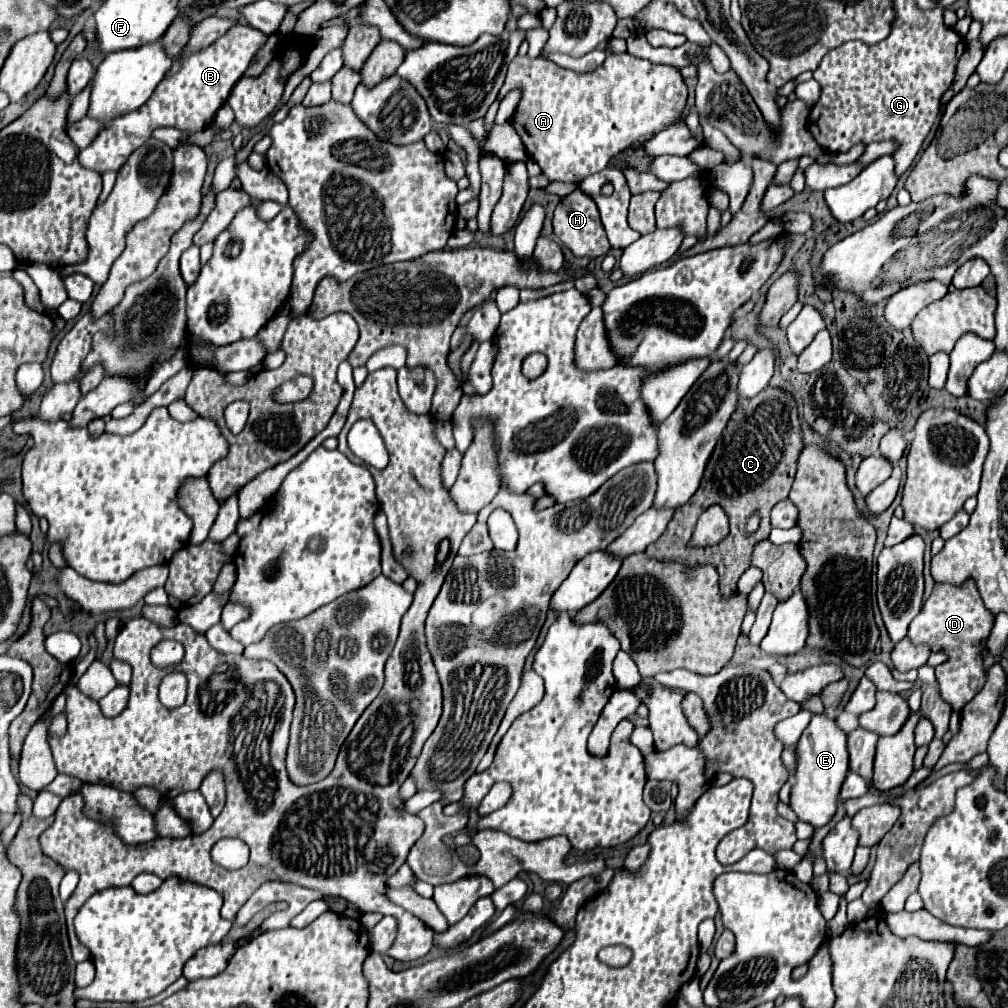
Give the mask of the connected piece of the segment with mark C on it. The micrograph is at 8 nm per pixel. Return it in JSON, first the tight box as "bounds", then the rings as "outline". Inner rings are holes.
{"bounds":[647,387,801,597],"outline":[[[765,387],[753,399],[739,399],[739,407],[729,419],[723,437],[707,463],[701,487],[693,499],[685,503],[685,507],[677,507],[665,533],[647,549],[647,555],[659,561],[679,561],[687,567],[695,563],[715,565],[719,571],[721,595],[731,597],[737,591],[739,577],[751,567],[753,547],[769,537],[769,513],[773,505],[789,495],[797,471],[797,455],[801,455],[801,449],[801,417],[797,411],[797,401],[791,393],[779,387]],[[711,505],[719,505],[729,515],[729,535],[715,547],[687,547],[699,515]],[[755,511],[761,511],[761,525],[751,537],[747,537],[745,523]]]}

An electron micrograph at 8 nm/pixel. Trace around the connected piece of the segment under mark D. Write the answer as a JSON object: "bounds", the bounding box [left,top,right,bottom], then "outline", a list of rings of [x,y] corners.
{"bounds":[907,579,993,713],"outline":[[[971,579],[961,587],[935,583],[933,593],[927,599],[923,611],[909,625],[907,637],[913,643],[929,643],[933,653],[945,651],[949,655],[949,659],[935,669],[935,677],[939,683],[941,697],[949,701],[951,707],[957,709],[957,713],[961,713],[965,703],[969,703],[977,695],[977,691],[981,691],[981,687],[985,685],[981,649],[989,639],[991,627],[993,627],[993,617],[985,609],[983,599],[979,597],[979,591]]]}

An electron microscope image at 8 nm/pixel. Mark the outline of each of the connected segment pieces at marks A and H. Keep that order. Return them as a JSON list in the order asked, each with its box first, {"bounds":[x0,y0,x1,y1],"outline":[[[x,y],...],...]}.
[{"bounds":[499,53,687,185],"outline":[[[629,53],[607,55],[601,67],[591,73],[575,73],[539,57],[531,59],[517,55],[509,65],[505,83],[499,91],[499,101],[513,89],[521,89],[521,101],[513,111],[511,125],[521,135],[527,155],[535,163],[539,163],[541,171],[551,181],[575,185],[579,185],[587,175],[605,169],[615,155],[625,151],[639,137],[677,123],[687,103],[687,85],[683,83],[683,77],[675,67],[657,65]]]},{"bounds":[553,189,611,257],"outline":[[[575,189],[571,195],[567,195],[567,199],[563,199],[557,209],[555,209],[555,217],[553,217],[553,229],[555,235],[561,237],[561,241],[573,251],[575,257],[603,257],[603,255],[587,255],[587,253],[609,253],[611,249],[605,229],[601,225],[599,219],[599,209],[595,205],[595,201],[585,195],[581,189]]]}]

